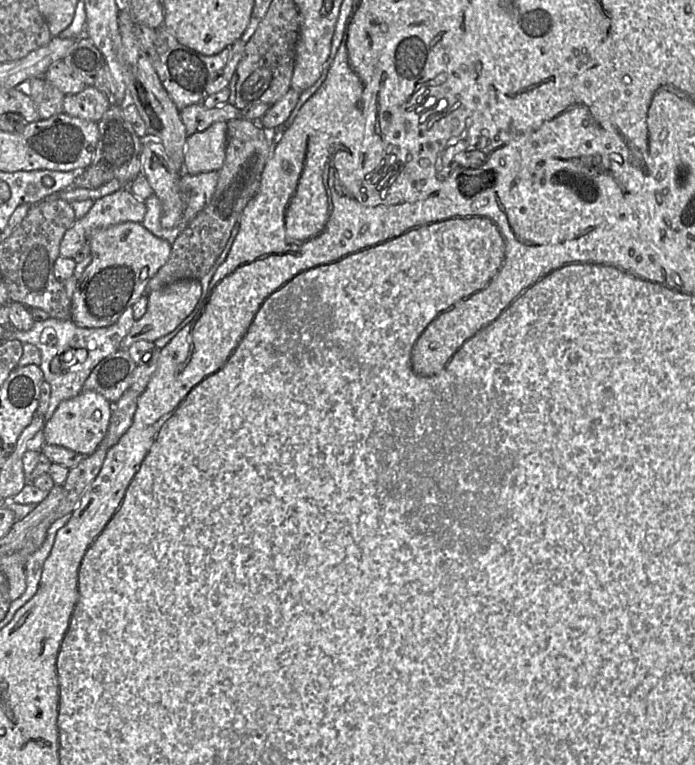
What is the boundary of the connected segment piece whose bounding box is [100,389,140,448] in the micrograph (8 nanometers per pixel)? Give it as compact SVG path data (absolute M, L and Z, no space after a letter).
M129 389L112 405L112 416L101 447L111 448L118 443L133 423L140 394Z

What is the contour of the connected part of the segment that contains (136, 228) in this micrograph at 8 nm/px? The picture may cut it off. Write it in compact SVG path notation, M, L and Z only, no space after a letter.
M136 222L95 229L90 234L89 245L92 261L77 280L71 320L78 327L103 328L116 323L127 309L147 295L147 285L168 261L172 245Z

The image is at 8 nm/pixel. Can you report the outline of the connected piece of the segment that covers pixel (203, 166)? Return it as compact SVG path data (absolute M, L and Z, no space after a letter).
M215 122L202 132L187 137L184 151L184 170L190 175L219 171L226 155L227 122Z

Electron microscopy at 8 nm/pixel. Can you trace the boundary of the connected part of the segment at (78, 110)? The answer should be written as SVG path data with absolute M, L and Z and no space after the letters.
M86 86L80 93L65 95L63 113L97 123L113 103L95 87Z

